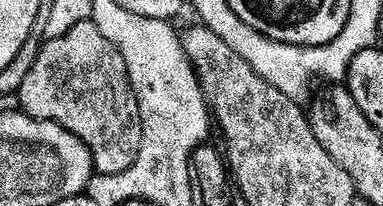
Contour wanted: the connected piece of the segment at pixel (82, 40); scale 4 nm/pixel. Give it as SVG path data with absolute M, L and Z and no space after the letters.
M93 21L73 25L65 37L47 39L44 44L44 47L38 48L37 61L33 61L33 69L29 69L17 94L23 114L56 123L73 133L73 137L80 139L89 149L98 174L125 173L137 161L143 140L143 118L127 72L125 57L121 57L113 41L109 41L109 37L105 37L105 33L101 33Z

